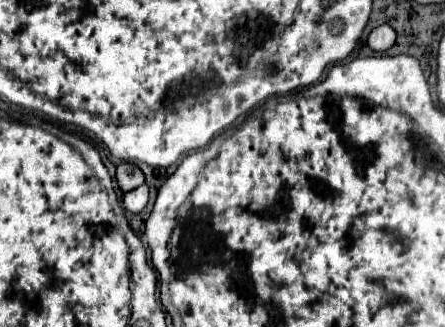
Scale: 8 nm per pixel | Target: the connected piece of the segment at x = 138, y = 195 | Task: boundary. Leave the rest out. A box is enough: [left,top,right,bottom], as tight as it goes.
[123,185,149,213]

